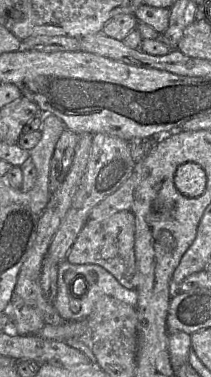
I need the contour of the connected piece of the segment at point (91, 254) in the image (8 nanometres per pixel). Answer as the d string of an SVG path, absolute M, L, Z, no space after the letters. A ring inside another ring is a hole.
M131 210L120 211L101 219L88 219L69 250L66 260L72 264L95 264L105 268L127 289L139 285L135 258L135 216Z

